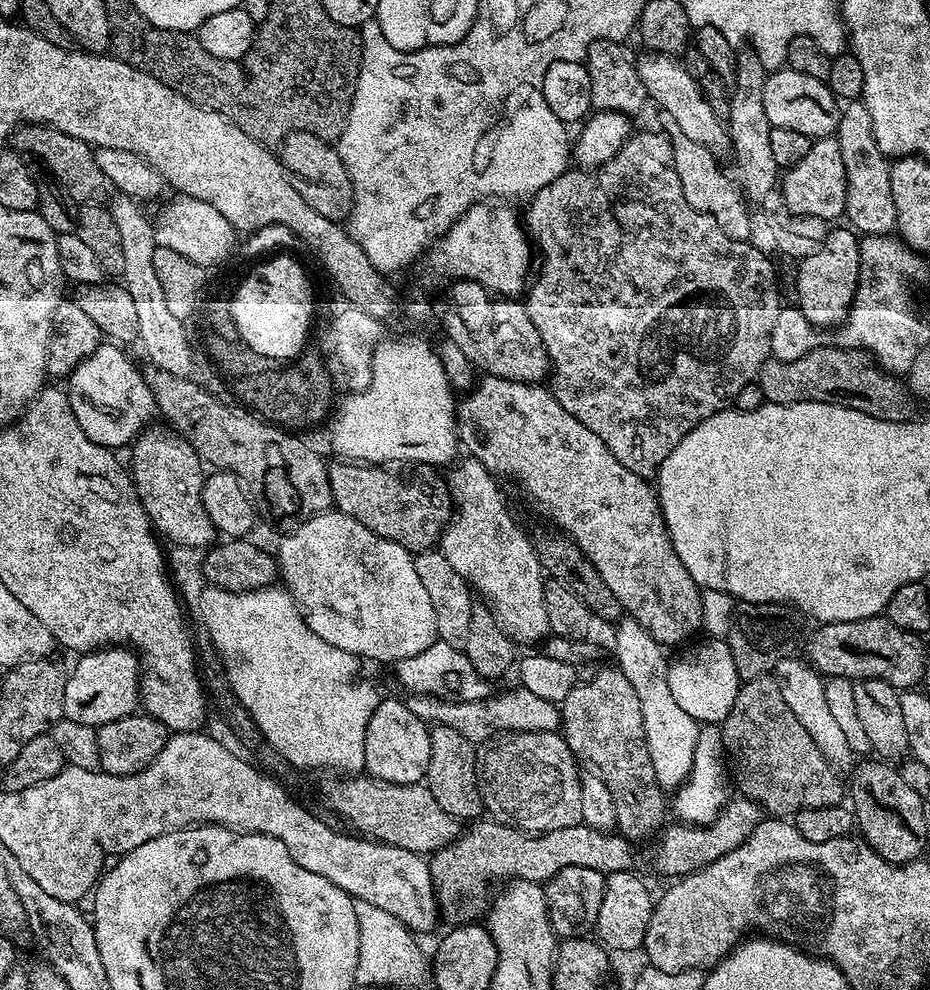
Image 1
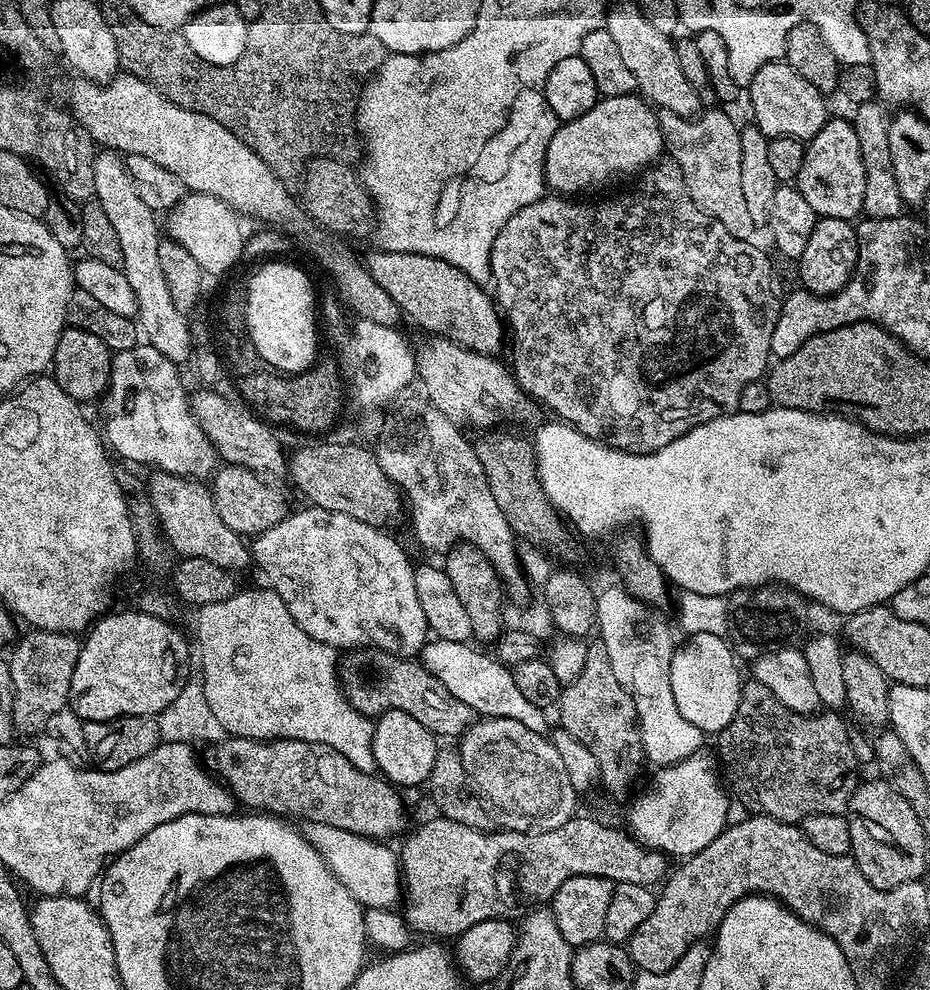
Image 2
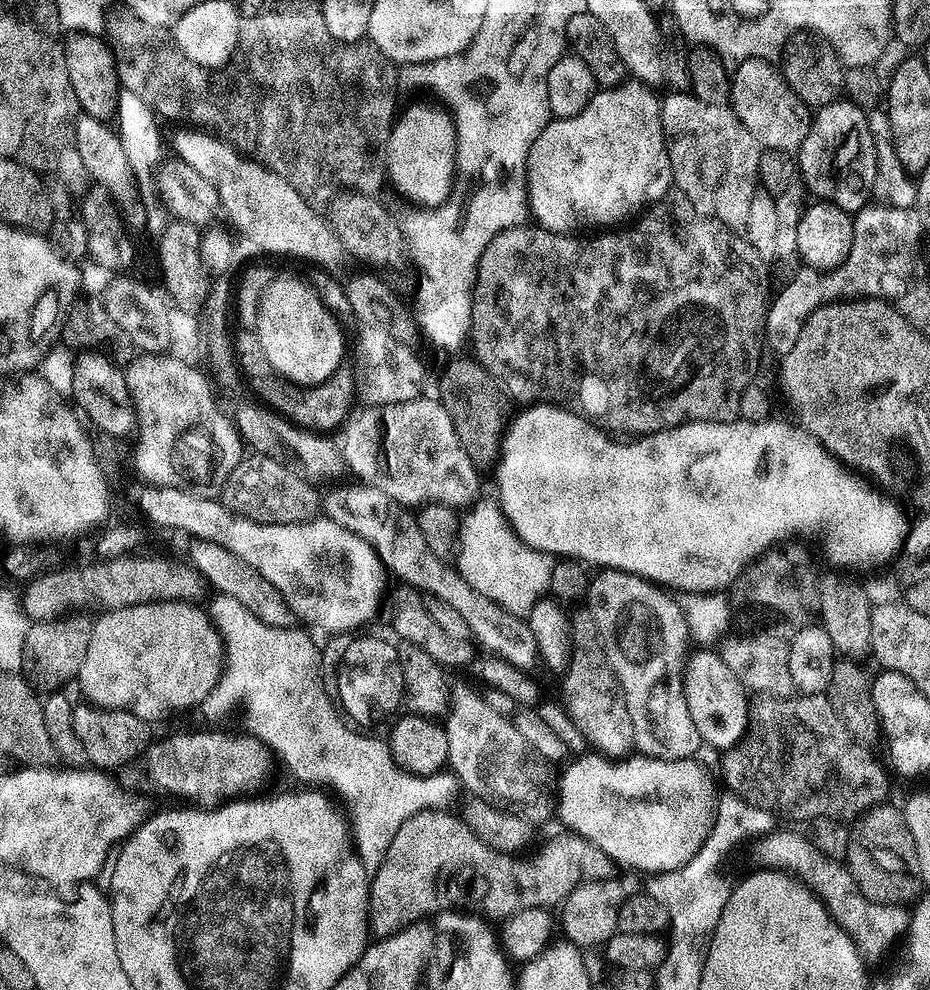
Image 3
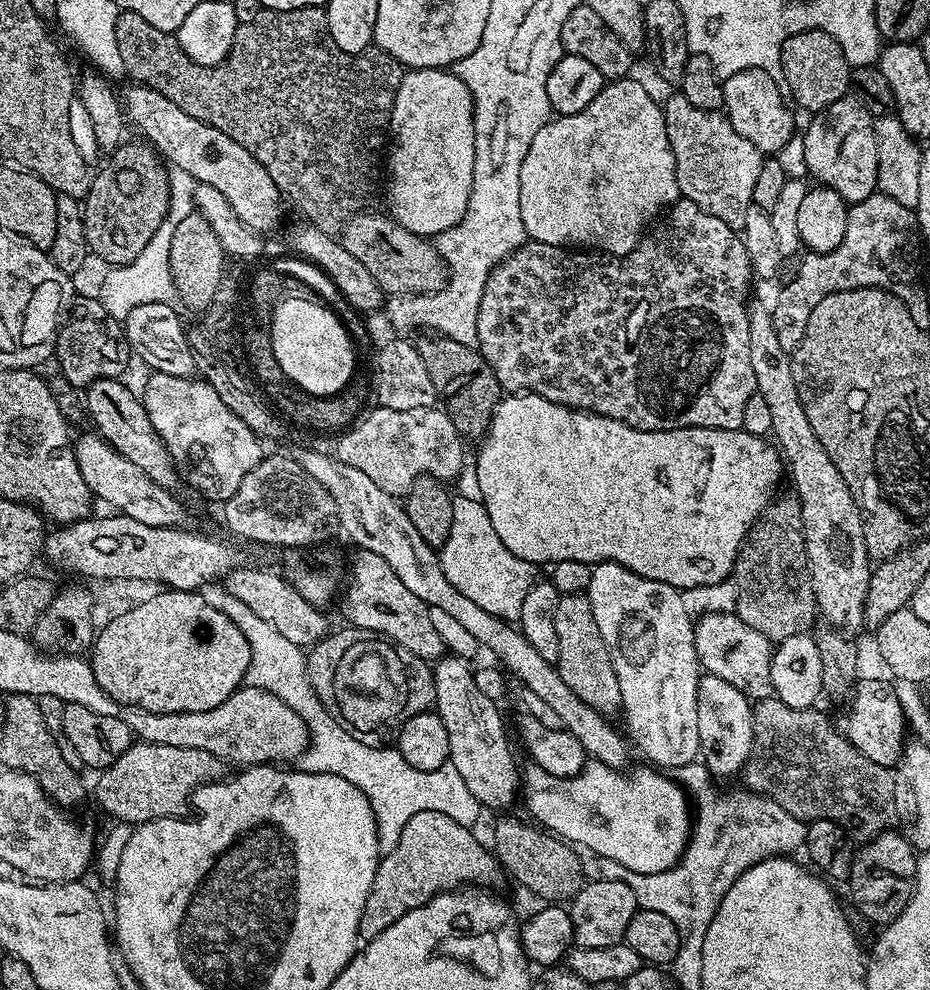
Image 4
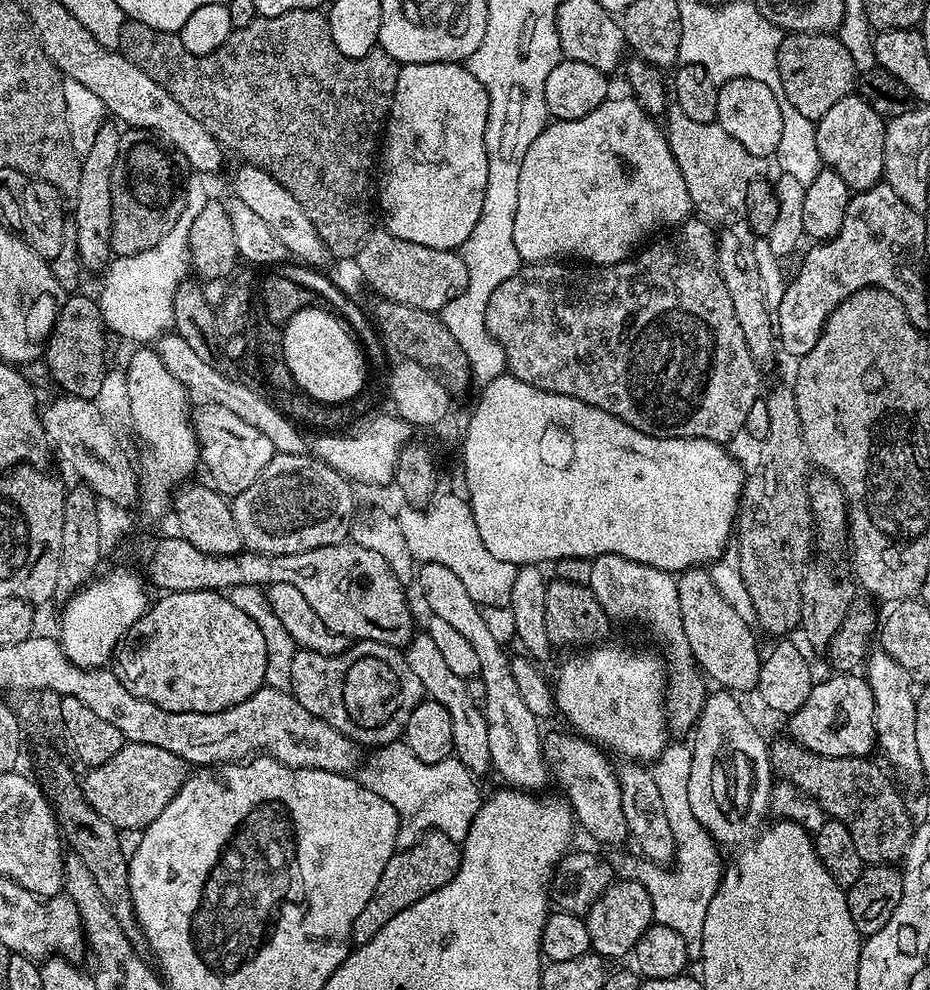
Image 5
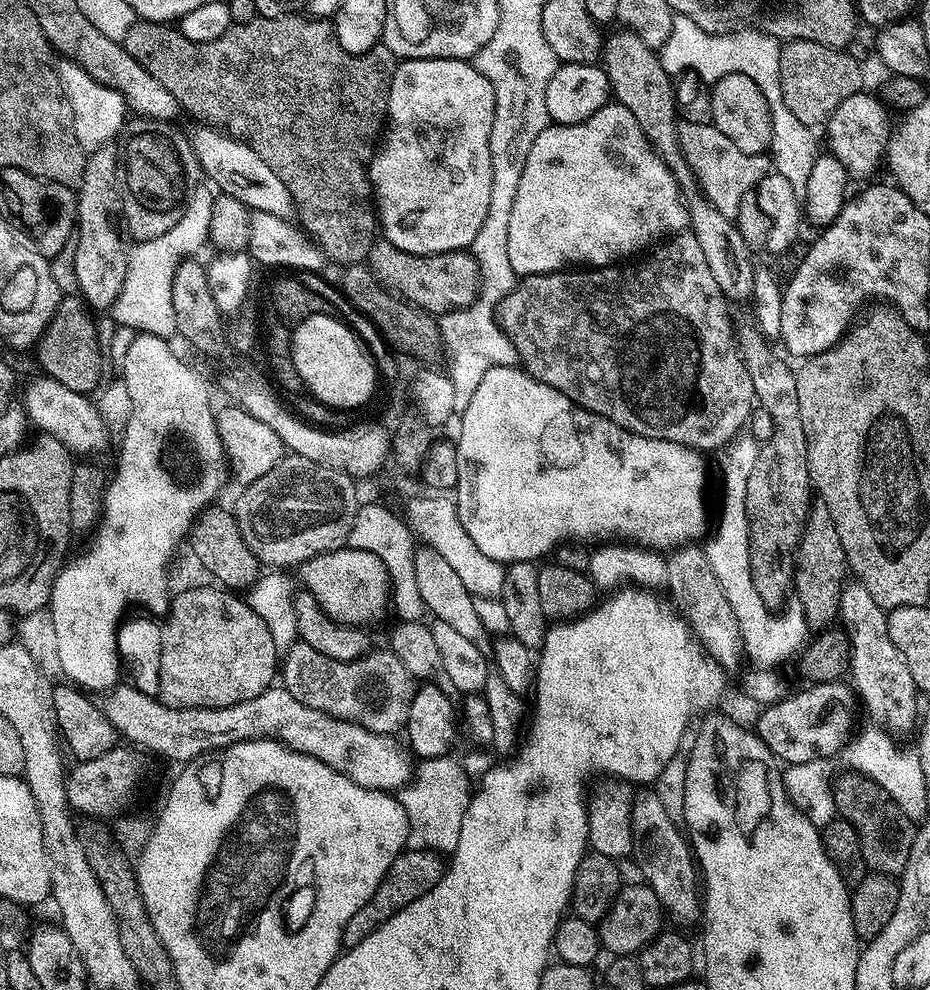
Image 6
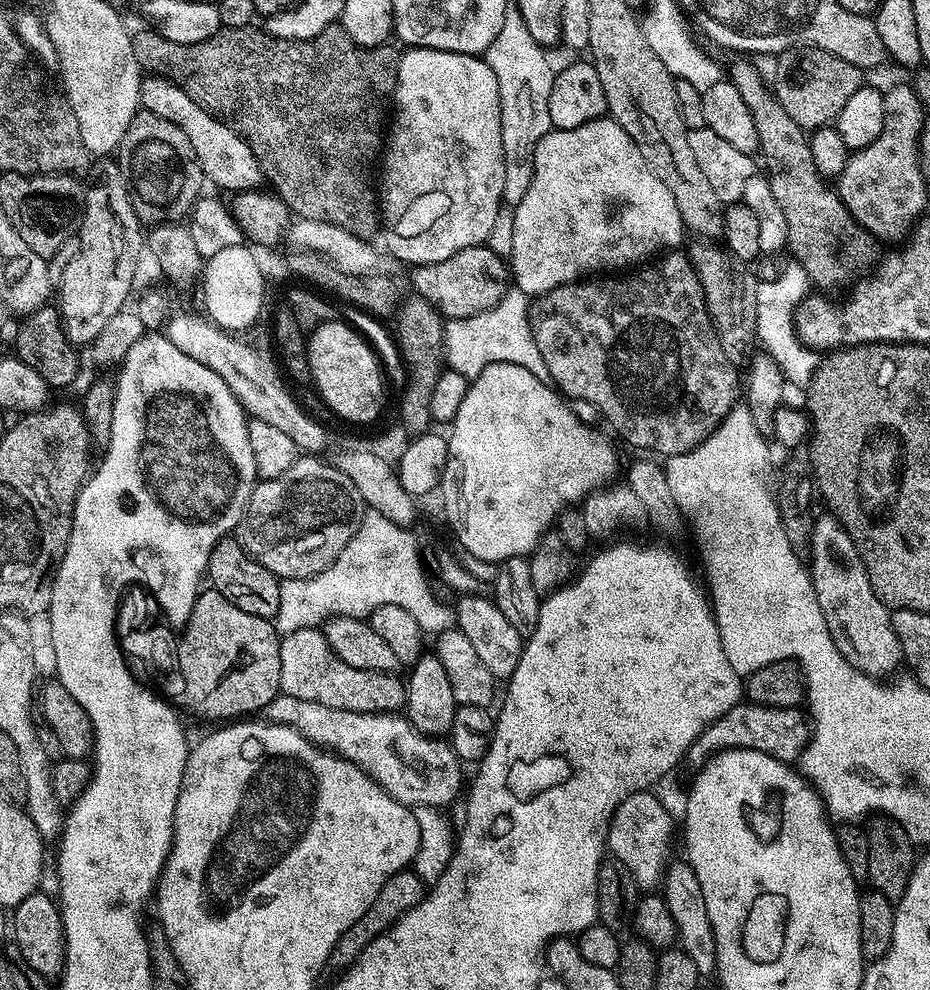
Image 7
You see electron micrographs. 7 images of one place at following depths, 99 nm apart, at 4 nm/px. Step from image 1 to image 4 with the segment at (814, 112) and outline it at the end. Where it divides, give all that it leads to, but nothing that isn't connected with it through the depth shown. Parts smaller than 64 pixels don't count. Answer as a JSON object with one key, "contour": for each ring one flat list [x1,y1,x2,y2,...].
{"contour":[[751,68,727,77,723,81,723,86,724,107,722,111,728,117,730,126,734,126,734,130,738,130,738,134,742,134,742,138,746,138,746,142,752,142,762,154,780,152,782,146,786,146,786,142,790,142,790,138,794,135,793,109,778,83,777,77,766,74,757,68]]}

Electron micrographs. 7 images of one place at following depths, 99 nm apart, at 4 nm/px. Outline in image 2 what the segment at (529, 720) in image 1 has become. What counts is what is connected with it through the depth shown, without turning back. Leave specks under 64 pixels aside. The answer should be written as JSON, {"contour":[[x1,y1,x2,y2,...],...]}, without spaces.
{"contour":[[369,647,349,651,345,656,348,657,345,660,343,657,338,664,340,687,344,689,344,695,352,703,353,708,357,708,363,716,379,718,383,712,389,712,391,708,402,710,410,714,410,718,418,718,418,722,422,722,422,726,426,726,426,730,430,730,437,738,459,738,478,719,476,712,470,710,466,702,458,702,458,698,454,698,454,694,450,694,450,690,446,690,446,686,442,686,442,682,438,682,438,678,434,678,434,674,430,674,430,670,426,670,419,659,405,658,391,652,377,652]]}

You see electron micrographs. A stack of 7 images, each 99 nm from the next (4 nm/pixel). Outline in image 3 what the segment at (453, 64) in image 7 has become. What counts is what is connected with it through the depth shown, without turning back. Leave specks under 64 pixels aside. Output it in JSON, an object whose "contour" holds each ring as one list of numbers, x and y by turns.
{"contour":[[412,104,399,113,388,143,388,176,400,192,420,206,444,203,456,175,456,125,443,107]]}

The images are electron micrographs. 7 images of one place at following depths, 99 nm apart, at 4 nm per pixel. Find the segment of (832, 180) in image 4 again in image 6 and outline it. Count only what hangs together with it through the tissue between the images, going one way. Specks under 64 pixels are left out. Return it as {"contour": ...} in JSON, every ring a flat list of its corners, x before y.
{"contour":[[868,90,855,92,834,114,829,118,826,131,828,131,827,151,842,166,846,166,849,177,868,176,885,159,888,151,888,139,892,136,893,121,888,121,889,109,879,95,871,96]]}

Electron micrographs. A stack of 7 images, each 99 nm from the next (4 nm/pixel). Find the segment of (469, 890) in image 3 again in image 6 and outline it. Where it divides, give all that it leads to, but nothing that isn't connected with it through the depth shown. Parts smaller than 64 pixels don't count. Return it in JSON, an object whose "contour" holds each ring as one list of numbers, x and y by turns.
{"contour":[[405,850,398,858,394,858,390,870,386,870,386,878,382,878,378,890,374,890,370,902,366,902,366,906,362,906,362,910,358,910,358,914,354,914,350,922,346,922,346,930,342,930,343,947,349,949,358,946,358,942,370,938,370,934,374,934,374,930,378,930,382,922,394,918,398,910,410,906,410,902,422,898,422,894,430,891,444,873,445,865,442,860,440,864,440,860,441,857,437,853,427,850]]}

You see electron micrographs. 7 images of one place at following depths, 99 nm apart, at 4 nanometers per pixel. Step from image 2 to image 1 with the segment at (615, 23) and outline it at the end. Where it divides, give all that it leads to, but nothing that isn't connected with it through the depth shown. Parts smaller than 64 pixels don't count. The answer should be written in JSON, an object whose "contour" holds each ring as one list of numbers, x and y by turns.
{"contour":[[648,52,636,60,636,69,654,104,664,108,664,116,678,121,678,127,684,131,686,138,698,142,698,146,706,146,718,158,724,158,724,155,728,156,733,151,731,134,721,113,716,112,714,106,710,106,710,102,704,97,704,91,700,88,700,81,679,59,661,56,658,52]]}

